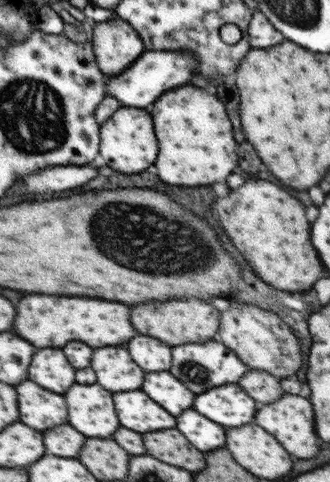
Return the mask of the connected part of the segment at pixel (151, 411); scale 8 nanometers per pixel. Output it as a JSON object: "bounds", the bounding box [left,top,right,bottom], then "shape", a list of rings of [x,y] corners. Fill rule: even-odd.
{"bounds":[113,391,175,433],"shape":[[[143,391],[113,393],[113,401],[119,423],[127,429],[145,433],[175,427],[175,417],[161,409],[161,405],[153,403]]]}

